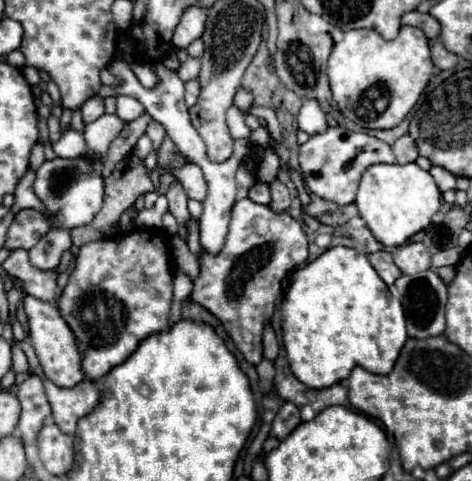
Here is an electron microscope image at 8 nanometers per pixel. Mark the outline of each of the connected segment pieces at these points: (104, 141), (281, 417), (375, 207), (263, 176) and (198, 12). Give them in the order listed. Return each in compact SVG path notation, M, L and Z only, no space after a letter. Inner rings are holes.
M103 114L99 119L85 126L87 159L99 161L109 149L109 145L119 135L124 122L116 114Z
M283 403L279 413L275 415L275 421L273 421L273 427L271 427L271 437L285 439L299 423L301 423L299 409L293 403Z
M417 163L371 165L361 179L355 205L375 239L385 247L397 247L431 225L431 217L441 205L441 193L433 177Z
M267 151L267 153L269 153L269 155L263 159L261 169L255 171L255 177L257 177L259 183L271 185L271 183L275 181L275 177L277 177L277 171L279 171L279 167L281 167L281 161L279 161L279 157L273 155L271 151Z
M189 7L185 11L181 23L177 25L177 31L173 35L173 47L175 49L187 49L195 39L199 39L205 31L205 9L199 7Z

